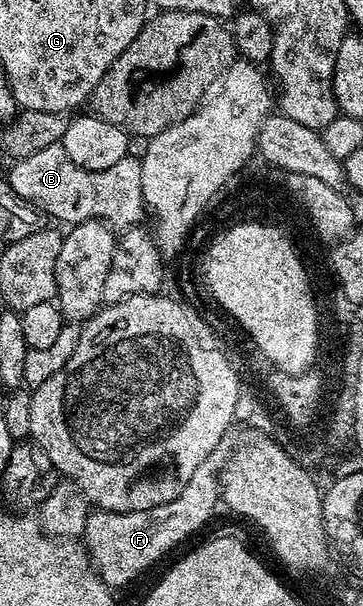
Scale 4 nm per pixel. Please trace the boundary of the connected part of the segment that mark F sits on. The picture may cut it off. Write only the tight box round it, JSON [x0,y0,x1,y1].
[83,449,227,587]

